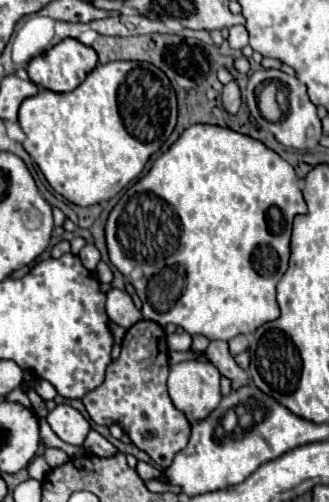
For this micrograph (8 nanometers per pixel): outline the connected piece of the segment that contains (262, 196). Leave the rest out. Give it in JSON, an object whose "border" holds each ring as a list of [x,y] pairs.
{"border":[[[193,124],[183,130],[183,134],[171,144],[171,148],[161,154],[151,170],[139,178],[133,186],[125,190],[125,196],[119,198],[115,208],[111,210],[105,226],[107,234],[107,250],[109,250],[109,260],[111,264],[133,284],[137,296],[143,302],[143,318],[149,318],[161,326],[165,324],[175,324],[181,326],[185,332],[193,334],[203,334],[209,340],[231,340],[237,334],[253,334],[257,326],[271,322],[279,318],[279,306],[275,300],[275,286],[279,278],[285,274],[287,264],[289,264],[289,240],[291,240],[291,226],[293,226],[293,216],[305,214],[307,206],[301,194],[301,188],[297,184],[295,170],[289,162],[285,162],[279,154],[275,154],[271,148],[267,148],[263,142],[235,132],[231,128],[221,128],[213,124]]]}

